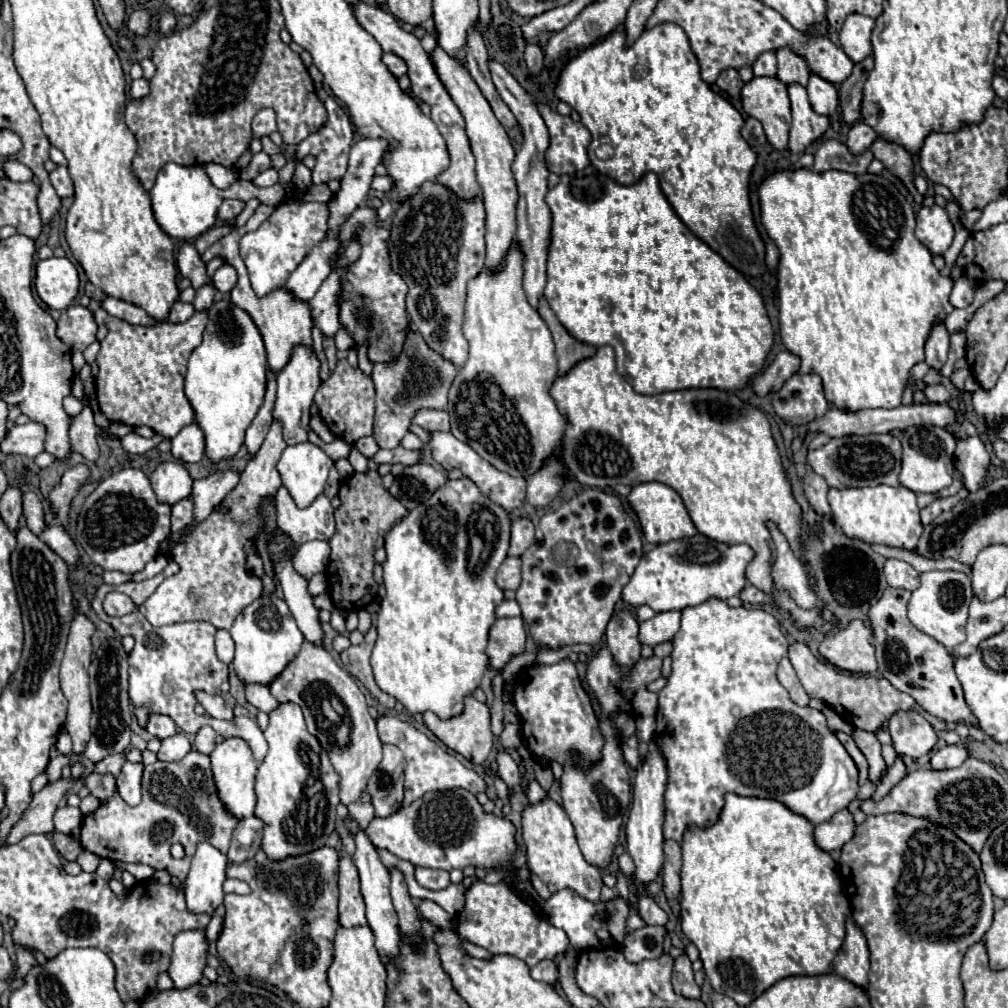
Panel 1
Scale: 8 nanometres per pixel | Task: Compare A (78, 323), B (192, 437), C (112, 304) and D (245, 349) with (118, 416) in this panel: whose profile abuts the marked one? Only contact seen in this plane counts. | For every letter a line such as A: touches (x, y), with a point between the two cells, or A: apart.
A: touches (94, 319)
B: touches (181, 429)
C: touches (124, 319)
D: touches (186, 369)

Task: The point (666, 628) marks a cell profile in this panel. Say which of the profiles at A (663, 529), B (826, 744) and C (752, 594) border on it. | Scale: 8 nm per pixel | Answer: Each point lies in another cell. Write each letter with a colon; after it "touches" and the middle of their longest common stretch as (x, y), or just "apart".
A: apart
B: touches (679, 626)
C: apart

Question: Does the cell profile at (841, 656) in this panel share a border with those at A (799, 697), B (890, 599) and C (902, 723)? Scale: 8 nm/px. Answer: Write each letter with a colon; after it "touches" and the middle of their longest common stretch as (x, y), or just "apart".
A: apart
B: touches (873, 646)
C: apart

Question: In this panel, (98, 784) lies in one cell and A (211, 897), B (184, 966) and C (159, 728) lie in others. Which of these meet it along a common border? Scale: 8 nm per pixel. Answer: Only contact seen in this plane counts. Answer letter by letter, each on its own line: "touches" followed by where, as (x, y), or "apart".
A: apart
B: apart
C: apart

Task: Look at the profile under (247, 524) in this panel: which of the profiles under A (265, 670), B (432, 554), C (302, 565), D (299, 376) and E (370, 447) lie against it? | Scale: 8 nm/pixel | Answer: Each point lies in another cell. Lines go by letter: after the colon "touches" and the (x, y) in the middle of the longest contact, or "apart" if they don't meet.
A: touches (243, 609)
B: apart
C: apart
D: touches (281, 431)
E: apart

